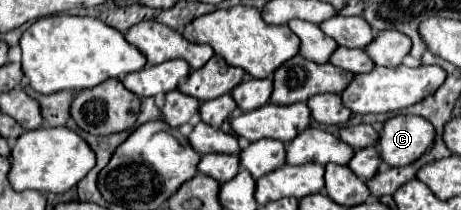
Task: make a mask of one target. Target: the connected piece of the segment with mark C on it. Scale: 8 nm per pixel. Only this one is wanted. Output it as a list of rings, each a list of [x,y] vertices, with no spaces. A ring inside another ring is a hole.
[[[396,115],[382,123],[376,149],[390,167],[402,167],[418,159],[434,141],[430,121],[418,115]]]

